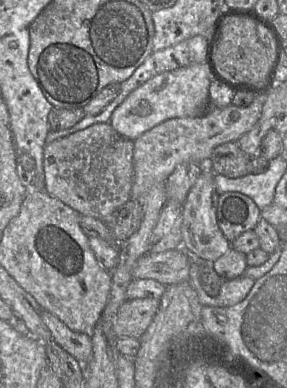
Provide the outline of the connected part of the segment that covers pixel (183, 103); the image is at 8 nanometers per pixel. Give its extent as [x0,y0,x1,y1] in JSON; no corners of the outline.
[109,51,211,141]

